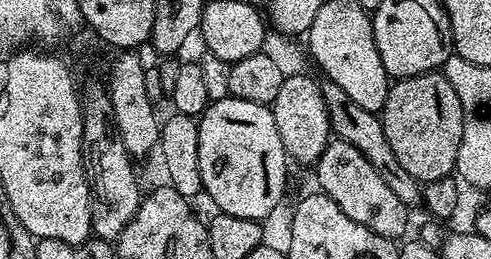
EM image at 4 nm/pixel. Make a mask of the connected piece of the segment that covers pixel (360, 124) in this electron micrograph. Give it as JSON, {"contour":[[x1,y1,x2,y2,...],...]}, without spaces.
{"contour":[[323,76,318,81,318,86,324,99,324,107,328,111,333,136,337,140,352,143,352,147,356,147,364,155,364,159,368,159,368,163,372,163,372,167,376,167,380,179,384,179,384,183,388,183,389,189,400,199,400,203,404,203,407,207,414,207,414,204,417,206,420,201,420,183,415,177,408,175,408,171,404,171,404,167,397,161,392,147,388,147,381,116,360,107,360,103,355,103,343,89,336,87,336,83,332,83,332,79]]}

